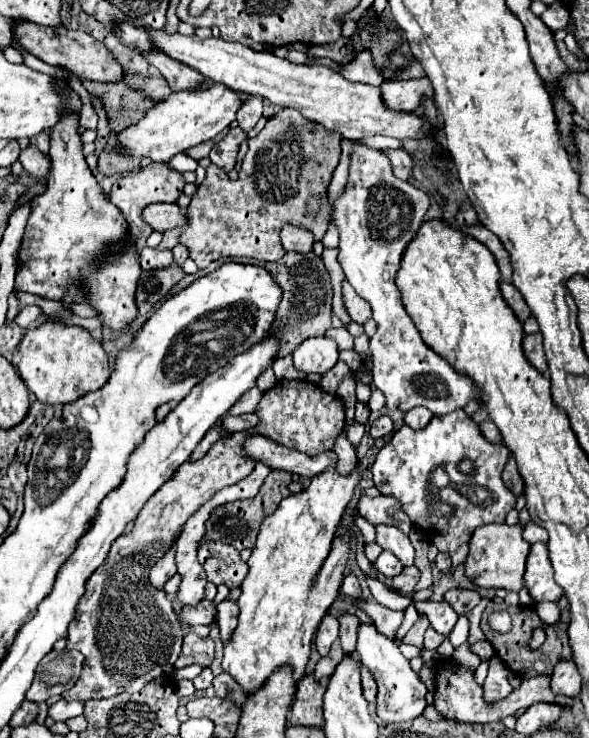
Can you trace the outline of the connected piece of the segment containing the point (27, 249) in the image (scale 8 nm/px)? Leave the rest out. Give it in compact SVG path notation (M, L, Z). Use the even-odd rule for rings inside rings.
M65 111L65 115L61 115L61 123L57 123L49 133L53 169L47 191L41 197L33 197L33 211L17 251L17 291L59 301L67 285L85 285L89 303L99 311L101 323L119 331L127 329L137 317L135 289L141 265L137 249L131 245L121 253L101 255L103 247L125 239L127 223L121 211L107 201L97 179L87 167L77 129L79 117L73 115L73 111Z

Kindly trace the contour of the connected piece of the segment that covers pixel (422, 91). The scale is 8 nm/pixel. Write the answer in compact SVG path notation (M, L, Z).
M427 77L381 83L383 101L395 111L415 111L425 99L433 99L433 87Z

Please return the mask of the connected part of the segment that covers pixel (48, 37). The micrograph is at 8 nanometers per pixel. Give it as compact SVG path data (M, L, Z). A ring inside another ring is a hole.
M25 21L21 25L13 25L11 31L13 31L13 37L17 39L17 43L27 53L39 57L41 61L45 61L49 65L61 65L79 77L85 75L85 77L97 79L97 81L119 81L125 77L125 71L121 69L117 59L109 51L105 51L105 45L95 41L91 35L87 35L83 31L69 31L65 27L51 29L51 27L41 27L41 25L29 23L29 21Z

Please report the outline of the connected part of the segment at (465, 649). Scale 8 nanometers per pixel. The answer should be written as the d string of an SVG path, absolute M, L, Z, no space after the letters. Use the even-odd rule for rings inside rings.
M463 643L463 645L455 647L451 659L453 659L455 663L461 663L461 667L469 667L471 671L475 671L475 669L479 667L479 663L481 663L481 659L479 659L475 653L469 651L469 643Z

